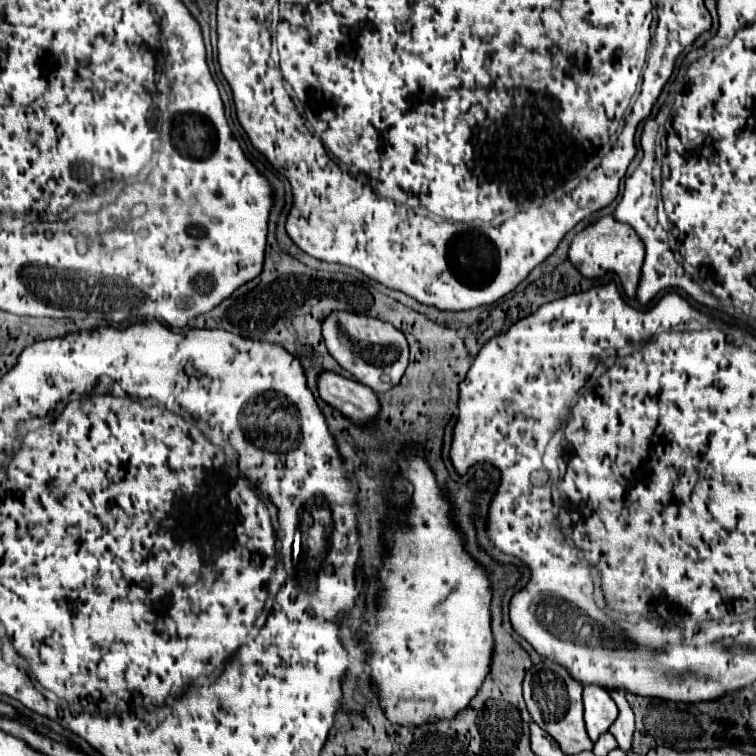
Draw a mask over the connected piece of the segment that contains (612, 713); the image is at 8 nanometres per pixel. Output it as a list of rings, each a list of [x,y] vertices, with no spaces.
[[[585,685],[583,689],[583,705],[585,705],[585,725],[591,741],[595,741],[601,733],[605,733],[611,723],[617,719],[617,705],[609,697],[607,689],[599,685]]]

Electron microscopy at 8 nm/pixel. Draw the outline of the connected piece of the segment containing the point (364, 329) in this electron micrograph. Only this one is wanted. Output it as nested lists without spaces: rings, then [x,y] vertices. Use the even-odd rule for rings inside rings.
[[[331,311],[331,315],[323,321],[323,339],[331,357],[335,357],[335,361],[355,377],[355,381],[379,393],[397,385],[409,363],[409,345],[405,335],[391,323],[369,315]]]

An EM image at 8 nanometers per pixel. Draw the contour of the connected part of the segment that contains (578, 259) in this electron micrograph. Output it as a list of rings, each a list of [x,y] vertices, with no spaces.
[[[611,215],[601,217],[597,223],[585,227],[581,233],[577,233],[569,247],[569,261],[571,265],[587,279],[601,279],[607,273],[615,273],[625,289],[627,297],[635,297],[639,273],[643,265],[643,243],[639,241],[637,233],[631,231],[629,225],[613,221]]]

